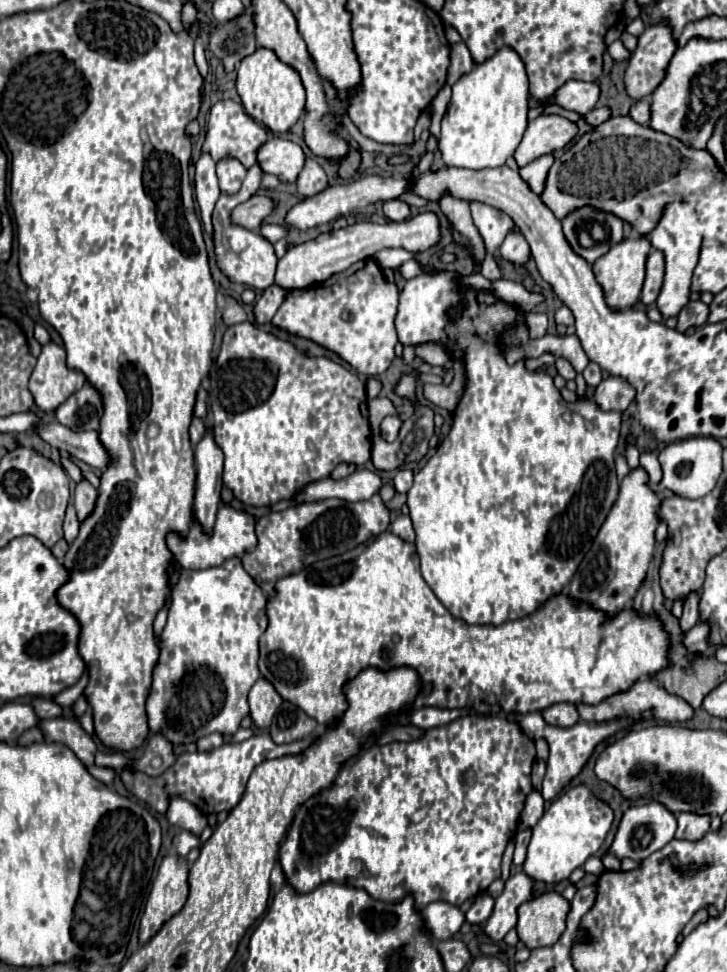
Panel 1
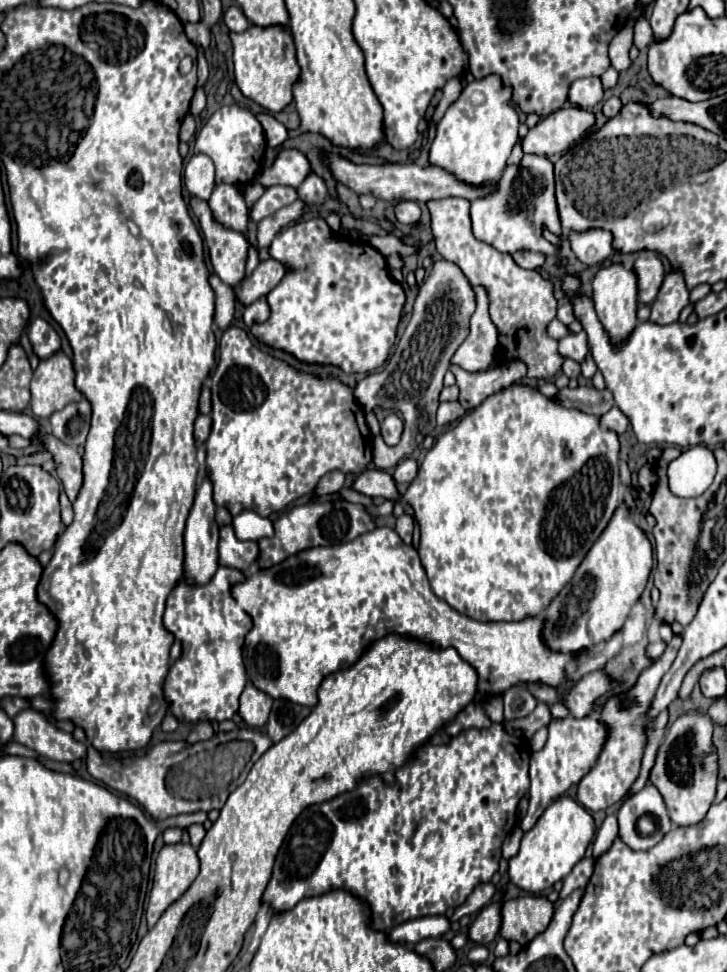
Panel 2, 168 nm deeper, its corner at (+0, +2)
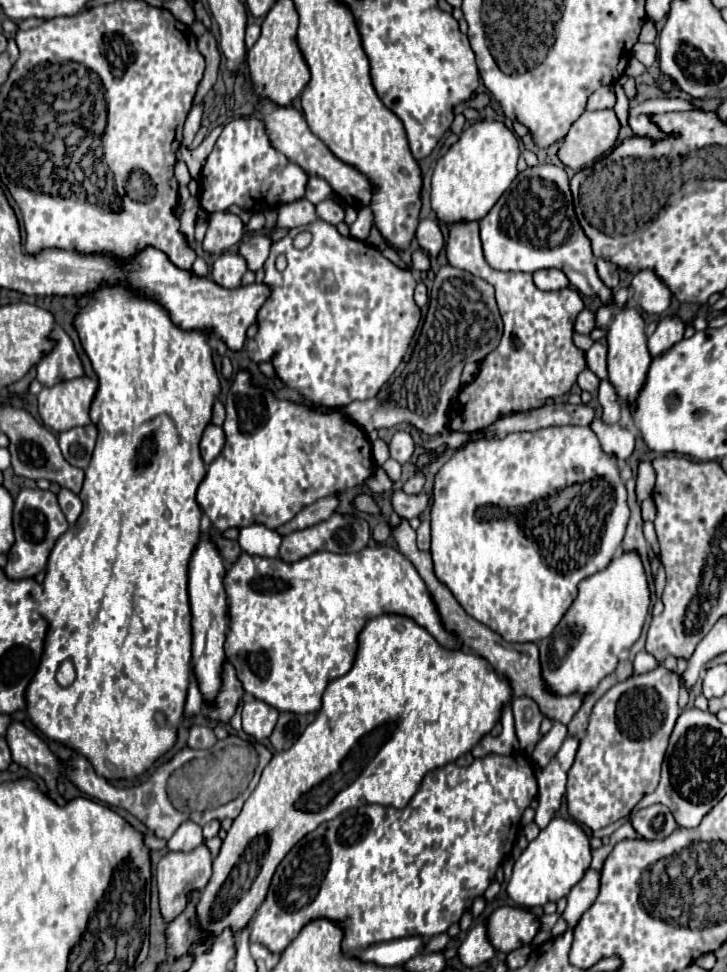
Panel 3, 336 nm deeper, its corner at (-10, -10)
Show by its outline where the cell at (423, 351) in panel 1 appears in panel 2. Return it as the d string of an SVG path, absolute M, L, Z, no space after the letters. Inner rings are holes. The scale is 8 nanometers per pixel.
M448 260L432 262L432 270L422 282L412 318L386 366L366 376L354 388L354 398L366 410L366 400L378 400L380 406L402 412L404 434L396 446L372 448L374 464L380 470L394 468L402 458L410 456L418 444L434 430L438 396L442 390L442 378L450 366L450 358L470 332L470 316L476 310L476 294L464 276L464 272Z

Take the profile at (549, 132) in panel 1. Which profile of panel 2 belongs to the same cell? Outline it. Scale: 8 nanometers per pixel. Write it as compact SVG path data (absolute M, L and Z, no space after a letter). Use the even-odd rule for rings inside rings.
M560 108L528 130L528 136L522 140L522 148L528 154L562 154L578 142L594 126L594 122L596 116L584 108Z

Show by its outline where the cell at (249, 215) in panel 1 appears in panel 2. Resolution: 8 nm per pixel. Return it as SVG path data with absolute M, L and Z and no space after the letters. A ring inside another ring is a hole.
M270 186L262 198L254 204L252 212L250 212L250 220L252 222L260 222L266 216L272 216L276 210L292 204L298 198L296 188L290 186Z

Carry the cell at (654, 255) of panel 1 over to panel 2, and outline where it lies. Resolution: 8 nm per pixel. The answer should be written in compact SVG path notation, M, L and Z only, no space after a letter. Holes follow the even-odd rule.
M640 252L634 262L634 272L638 278L638 300L642 304L650 304L664 280L664 264L654 252Z

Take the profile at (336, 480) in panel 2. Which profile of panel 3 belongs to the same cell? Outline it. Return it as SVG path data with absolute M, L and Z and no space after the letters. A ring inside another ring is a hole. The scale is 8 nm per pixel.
M334 494L324 496L322 500L318 500L318 502L310 504L310 506L306 506L304 510L300 510L290 522L280 526L278 534L286 536L286 534L290 534L294 530L302 530L302 528L314 526L314 524L318 524L322 520L328 520L332 516L332 512L336 510L336 506L338 506L338 496L334 496Z

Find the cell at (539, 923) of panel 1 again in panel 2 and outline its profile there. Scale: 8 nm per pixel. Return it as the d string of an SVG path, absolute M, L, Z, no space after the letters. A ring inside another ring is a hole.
M518 896L502 904L500 916L500 936L506 940L516 940L524 946L550 924L554 904L542 896Z

